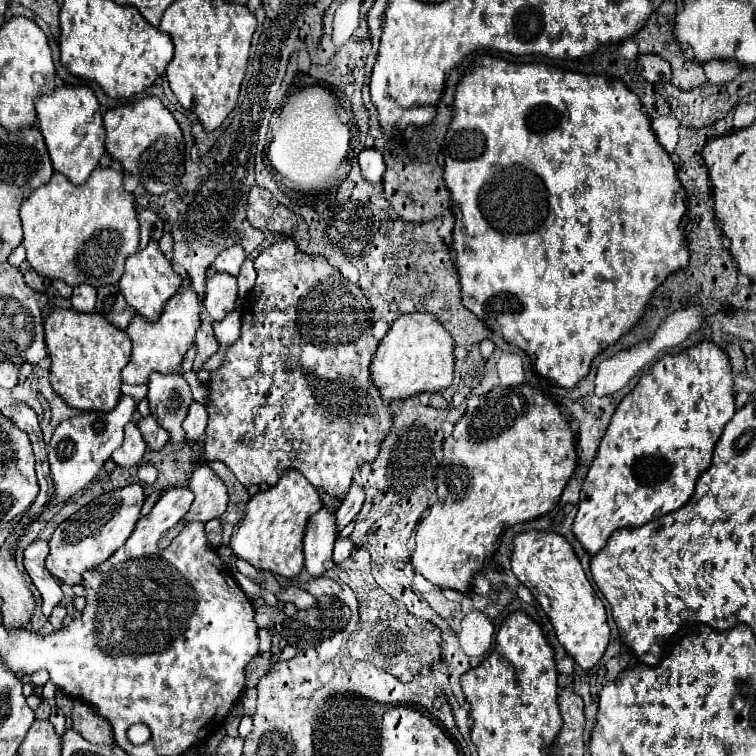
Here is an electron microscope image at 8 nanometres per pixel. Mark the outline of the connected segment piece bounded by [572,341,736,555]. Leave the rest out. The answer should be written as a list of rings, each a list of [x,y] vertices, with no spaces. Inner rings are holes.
[[[702,341],[678,355],[664,355],[638,385],[620,401],[612,421],[602,437],[600,451],[596,453],[590,471],[580,491],[580,507],[574,519],[574,535],[590,555],[596,555],[608,537],[622,527],[640,527],[660,513],[680,509],[694,493],[698,477],[710,467],[712,451],[722,435],[724,425],[732,419],[734,407],[734,381],[728,355],[712,341]]]

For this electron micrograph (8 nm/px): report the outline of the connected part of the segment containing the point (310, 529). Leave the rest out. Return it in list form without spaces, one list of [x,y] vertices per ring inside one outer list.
[[[322,507],[310,517],[304,535],[304,567],[312,577],[320,577],[324,573],[324,565],[332,557],[332,547],[336,539],[336,513]]]

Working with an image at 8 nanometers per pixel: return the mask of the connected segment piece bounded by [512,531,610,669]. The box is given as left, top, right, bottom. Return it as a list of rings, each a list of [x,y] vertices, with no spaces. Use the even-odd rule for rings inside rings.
[[[522,531],[514,537],[512,571],[550,617],[556,637],[566,653],[582,669],[592,669],[608,647],[610,627],[606,621],[604,603],[586,579],[586,573],[570,543],[552,531]]]

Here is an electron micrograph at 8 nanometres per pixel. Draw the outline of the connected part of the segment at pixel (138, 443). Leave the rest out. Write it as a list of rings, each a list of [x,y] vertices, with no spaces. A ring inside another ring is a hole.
[[[128,423],[124,433],[124,443],[120,445],[120,449],[112,453],[112,461],[120,467],[134,467],[142,461],[144,451],[146,451],[146,443],[140,435],[140,429],[134,423]]]

